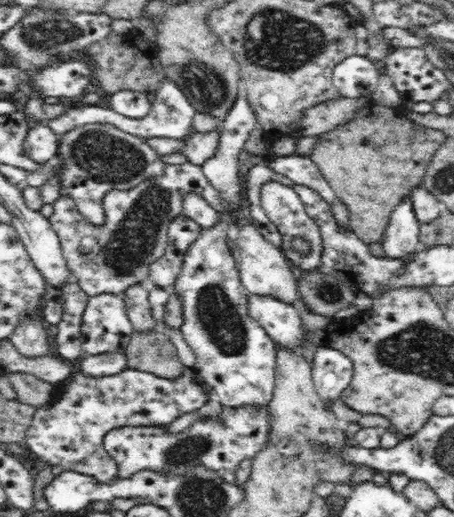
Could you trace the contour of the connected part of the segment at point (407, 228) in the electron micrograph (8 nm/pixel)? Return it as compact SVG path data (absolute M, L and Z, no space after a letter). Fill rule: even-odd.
M411 200L402 201L389 218L381 239L383 257L403 259L420 248L420 221L413 213Z

